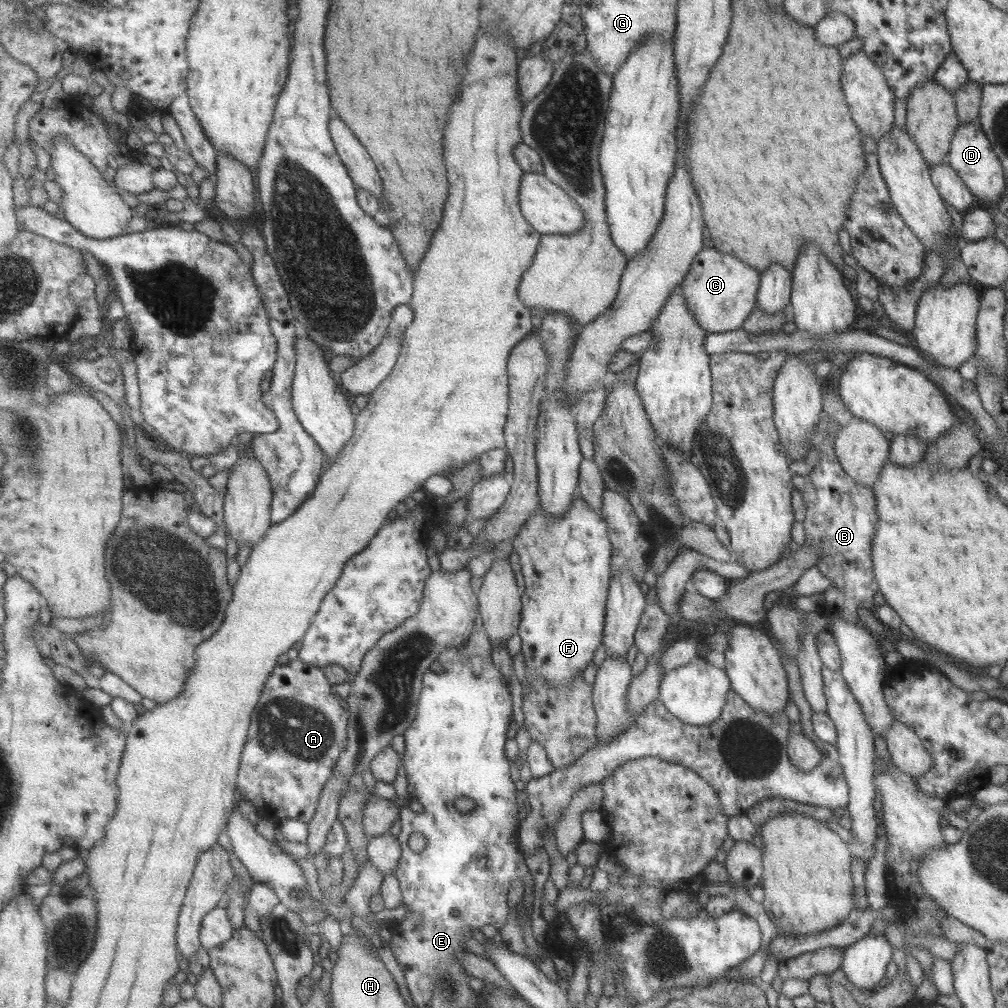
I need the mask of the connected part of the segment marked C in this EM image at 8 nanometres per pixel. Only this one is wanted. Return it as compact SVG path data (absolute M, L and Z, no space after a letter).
M702 248L681 282L686 306L694 315L698 327L706 333L741 329L746 318L757 308L756 295L761 274L762 272L748 266L732 254L722 254L715 248Z

